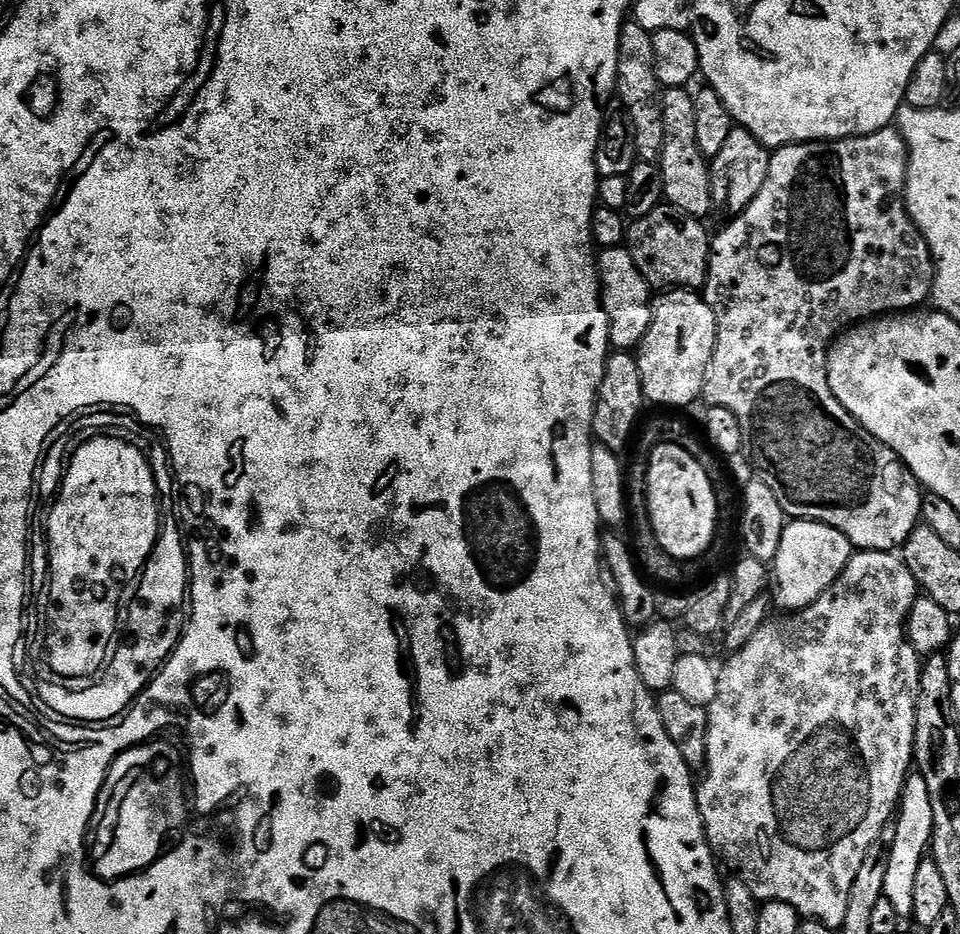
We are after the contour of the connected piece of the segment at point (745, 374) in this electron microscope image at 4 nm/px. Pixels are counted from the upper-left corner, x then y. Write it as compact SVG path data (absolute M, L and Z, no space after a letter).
M889 126L874 134L855 136L845 140L816 140L812 144L791 144L785 148L777 148L768 157L768 173L766 182L762 182L762 190L742 210L742 214L731 217L720 233L710 240L708 254L708 280L702 289L704 301L714 310L716 323L716 345L708 373L704 379L702 400L713 408L725 408L738 418L744 431L746 456L752 459L756 467L755 475L763 484L774 490L774 498L778 498L778 506L782 506L785 517L792 520L813 520L826 526L834 526L846 534L853 549L866 552L895 553L903 549L906 538L921 523L920 507L924 501L922 485L912 471L909 470L897 452L884 445L861 428L860 423L850 415L834 398L828 381L828 349L832 347L841 332L873 318L919 309L929 303L932 294L932 283L936 277L936 264L928 249L924 236L916 229L914 222L908 217L908 209L904 207L904 179L908 173L908 147L895 127Z

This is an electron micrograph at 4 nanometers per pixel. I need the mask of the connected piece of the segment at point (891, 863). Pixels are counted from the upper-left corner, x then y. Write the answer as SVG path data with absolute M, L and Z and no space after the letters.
M918 774L909 775L900 795L894 827L896 833L888 848L884 896L890 898L900 917L908 918L914 910L914 878L918 874L918 866L929 855L934 830L934 810L930 806L930 790L926 790L926 778Z

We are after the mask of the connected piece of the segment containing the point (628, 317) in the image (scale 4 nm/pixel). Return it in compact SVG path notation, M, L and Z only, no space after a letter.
M627 247L606 248L599 253L600 301L608 319L608 343L616 350L639 349L646 330L652 321L653 289L642 278L642 270L634 266L634 258Z

